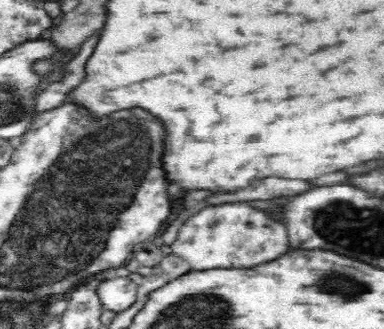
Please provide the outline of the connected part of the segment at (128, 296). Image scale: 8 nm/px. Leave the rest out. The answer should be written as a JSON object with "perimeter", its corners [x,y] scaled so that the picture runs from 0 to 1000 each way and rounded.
{"perimeter":[[[333,842],[266,848],[250,869],[250,897],[268,939],[307,951],[354,918],[357,866]]]}

